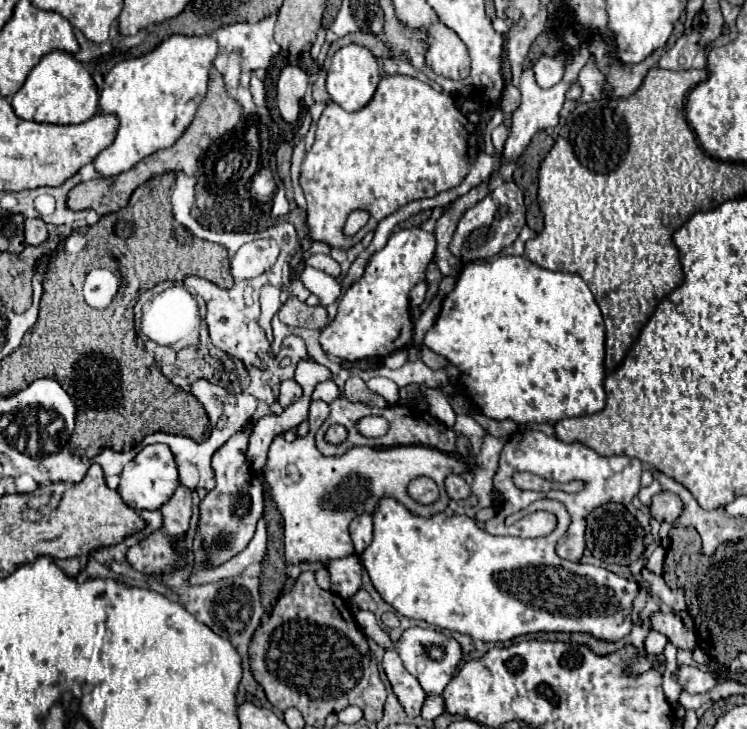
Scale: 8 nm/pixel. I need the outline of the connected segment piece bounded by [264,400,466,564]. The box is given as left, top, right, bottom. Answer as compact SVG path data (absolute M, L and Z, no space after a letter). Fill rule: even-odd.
M314 400L310 404L310 434L286 442L278 436L268 452L264 464L264 478L270 486L272 500L276 502L284 520L284 556L286 564L300 562L330 562L354 554L352 538L348 532L350 522L360 514L374 514L378 498L392 496L408 508L414 516L434 516L440 514L450 498L444 490L444 478L448 474L460 474L466 470L464 462L426 446L394 446L394 448L370 448L356 446L346 450L342 456L324 456L316 450L314 434L318 426L328 418L328 404L324 400ZM418 476L428 476L436 482L440 490L440 500L422 506L416 504L408 494L406 486Z

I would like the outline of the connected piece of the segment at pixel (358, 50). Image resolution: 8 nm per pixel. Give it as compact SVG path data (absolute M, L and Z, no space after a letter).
M350 44L350 46L340 48L340 50L332 56L330 68L328 68L328 74L326 74L326 90L328 90L330 98L332 98L336 104L340 104L346 112L356 112L356 110L364 108L364 106L372 100L378 82L380 82L378 64L376 64L374 54L372 54L368 48Z

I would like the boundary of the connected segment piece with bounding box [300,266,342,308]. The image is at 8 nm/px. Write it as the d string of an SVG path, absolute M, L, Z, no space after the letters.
M306 266L304 272L300 274L300 280L306 284L306 288L312 294L316 294L320 298L320 306L324 306L324 308L328 308L330 304L334 304L340 298L340 294L342 294L340 282L336 282L326 272L320 272L318 268Z

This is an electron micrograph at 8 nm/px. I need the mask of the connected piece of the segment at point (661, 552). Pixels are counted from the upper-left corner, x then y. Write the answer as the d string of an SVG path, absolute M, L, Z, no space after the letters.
M656 546L650 560L648 560L648 570L652 570L654 574L662 574L662 566L664 566L664 556L666 556L666 548Z

